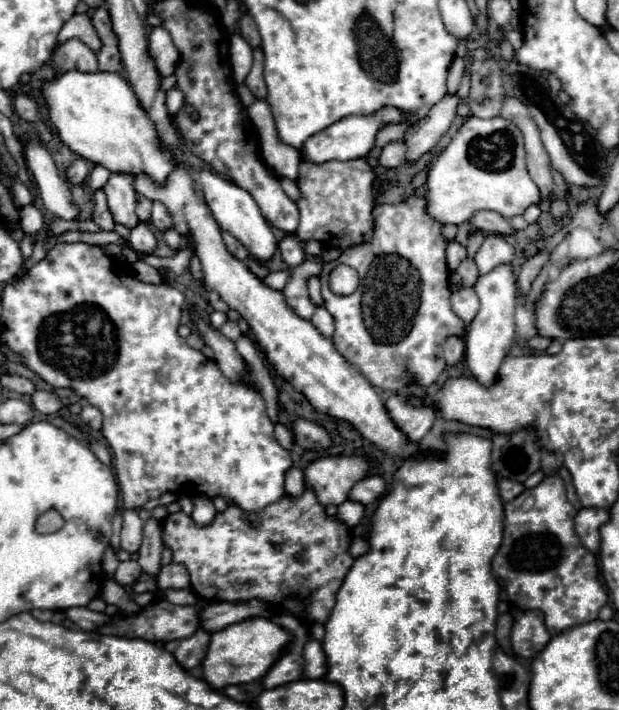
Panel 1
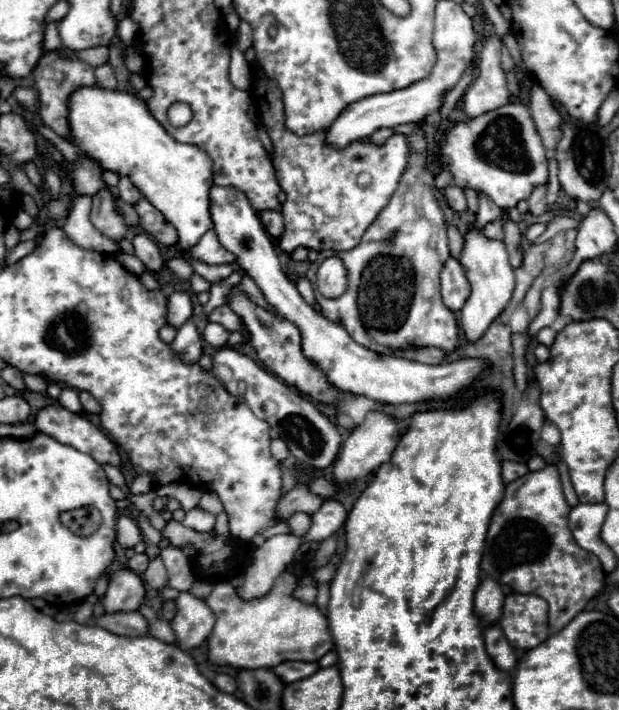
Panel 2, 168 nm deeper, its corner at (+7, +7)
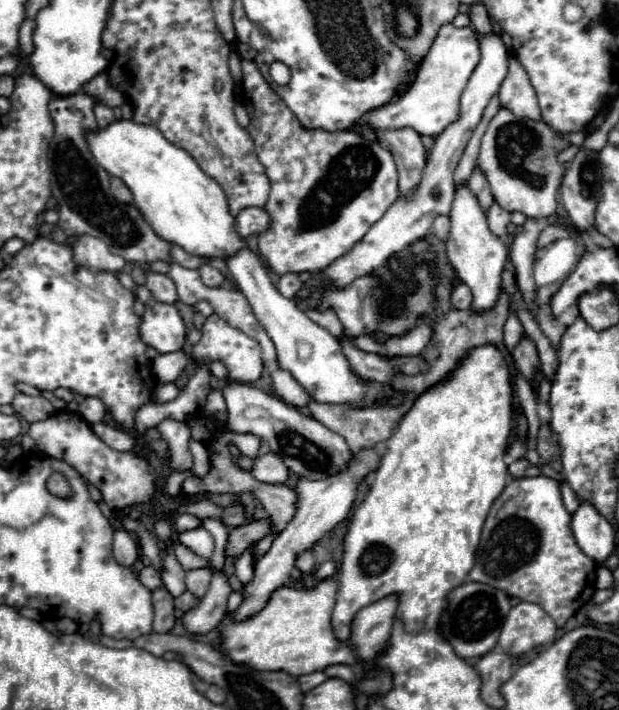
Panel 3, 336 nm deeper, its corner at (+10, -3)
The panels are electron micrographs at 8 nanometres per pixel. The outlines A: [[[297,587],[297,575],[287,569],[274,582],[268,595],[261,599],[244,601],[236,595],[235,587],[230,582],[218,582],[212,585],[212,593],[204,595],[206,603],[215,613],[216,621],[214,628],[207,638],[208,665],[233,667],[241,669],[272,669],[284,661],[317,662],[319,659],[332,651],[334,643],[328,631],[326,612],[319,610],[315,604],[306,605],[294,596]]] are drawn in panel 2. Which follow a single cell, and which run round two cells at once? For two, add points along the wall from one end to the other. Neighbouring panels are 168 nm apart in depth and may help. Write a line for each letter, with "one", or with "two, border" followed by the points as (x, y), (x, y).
A: one

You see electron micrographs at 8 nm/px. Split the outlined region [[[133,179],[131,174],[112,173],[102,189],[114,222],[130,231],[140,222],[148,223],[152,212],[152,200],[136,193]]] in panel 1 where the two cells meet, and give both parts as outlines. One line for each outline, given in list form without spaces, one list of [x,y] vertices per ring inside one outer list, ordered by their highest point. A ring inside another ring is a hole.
[[[112,173],[102,189],[114,222],[126,226],[130,231],[140,223],[135,213],[136,190],[133,188],[133,179],[131,174]]]
[[[136,193],[135,213],[139,217],[140,222],[148,223],[152,212],[152,200],[148,200],[145,196]]]

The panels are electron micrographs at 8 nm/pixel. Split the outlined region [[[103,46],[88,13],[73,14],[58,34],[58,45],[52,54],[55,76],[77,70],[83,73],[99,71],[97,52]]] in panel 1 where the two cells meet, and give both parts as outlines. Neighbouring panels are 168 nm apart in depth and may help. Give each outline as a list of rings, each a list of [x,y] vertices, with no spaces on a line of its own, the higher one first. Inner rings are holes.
[[[88,13],[84,14],[73,14],[65,24],[63,24],[58,34],[58,45],[67,42],[67,40],[83,41],[83,44],[93,50],[93,52],[99,52],[103,46],[101,38],[95,31],[93,23],[88,16]]]
[[[75,38],[57,45],[49,62],[54,68],[56,77],[60,77],[63,73],[71,70],[83,73],[99,71],[96,52],[83,44],[83,41]]]

